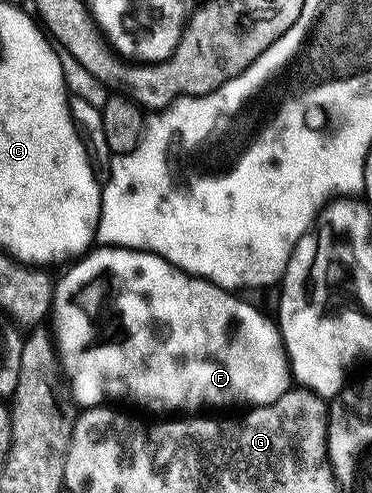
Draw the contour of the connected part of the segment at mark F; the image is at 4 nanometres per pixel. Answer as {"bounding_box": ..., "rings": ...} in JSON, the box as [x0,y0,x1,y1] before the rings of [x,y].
{"bounding_box":[51,245,291,415],"rings":[[[103,245],[100,247],[94,247],[85,254],[84,257],[74,260],[72,264],[68,266],[69,269],[62,277],[56,280],[53,287],[53,307],[51,310],[51,319],[55,321],[54,330],[57,334],[58,352],[62,359],[62,368],[65,371],[65,376],[69,382],[70,390],[73,394],[73,400],[78,406],[92,407],[100,405],[106,401],[109,403],[121,403],[117,401],[126,401],[129,405],[138,405],[141,409],[146,409],[149,413],[157,413],[153,415],[197,415],[202,411],[217,411],[213,409],[221,409],[224,405],[245,405],[241,407],[256,407],[258,405],[270,405],[275,403],[275,399],[279,399],[287,392],[291,387],[291,374],[289,372],[289,356],[285,354],[285,344],[281,341],[281,330],[277,327],[277,322],[272,316],[269,317],[265,313],[260,313],[255,306],[249,301],[244,301],[244,296],[238,295],[236,292],[219,287],[215,283],[211,283],[207,279],[202,277],[192,277],[190,273],[185,273],[179,267],[175,267],[171,263],[167,263],[167,259],[163,259],[159,255],[154,253],[148,253],[142,249],[120,249],[114,245]]]}

